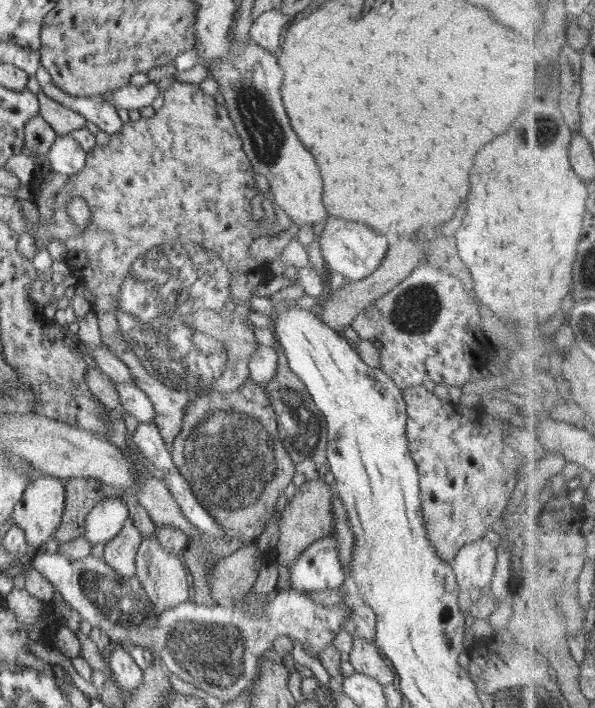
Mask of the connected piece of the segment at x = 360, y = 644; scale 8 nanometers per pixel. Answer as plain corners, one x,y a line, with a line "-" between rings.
359,636
354,637
354,645
350,653
350,663
356,670
370,676
383,688
394,681
394,672
390,662
377,650
374,642
367,642

